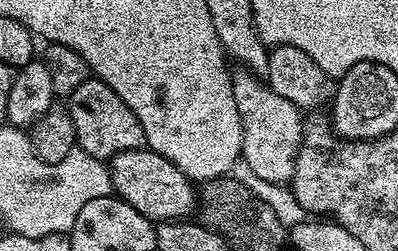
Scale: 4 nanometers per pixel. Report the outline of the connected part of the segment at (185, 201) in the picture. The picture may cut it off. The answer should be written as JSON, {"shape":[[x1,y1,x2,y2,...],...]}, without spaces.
{"shape":[[148,148,128,150,116,154,108,159,109,175,113,185,113,194,123,199,135,212,143,212,155,224,185,220,194,213,199,202,199,194,194,183,186,178,171,160,159,156,155,151]]}

